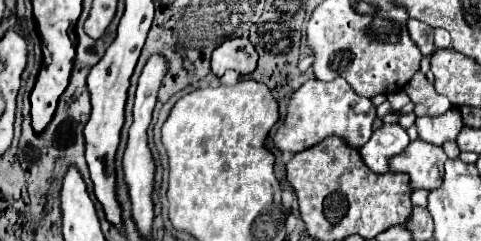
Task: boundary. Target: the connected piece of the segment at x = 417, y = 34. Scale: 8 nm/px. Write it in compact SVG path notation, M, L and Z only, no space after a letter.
M410 18L408 20L408 34L410 34L410 38L414 40L414 44L420 48L420 52L424 56L430 56L434 52L434 36L432 36L432 28L430 26Z

